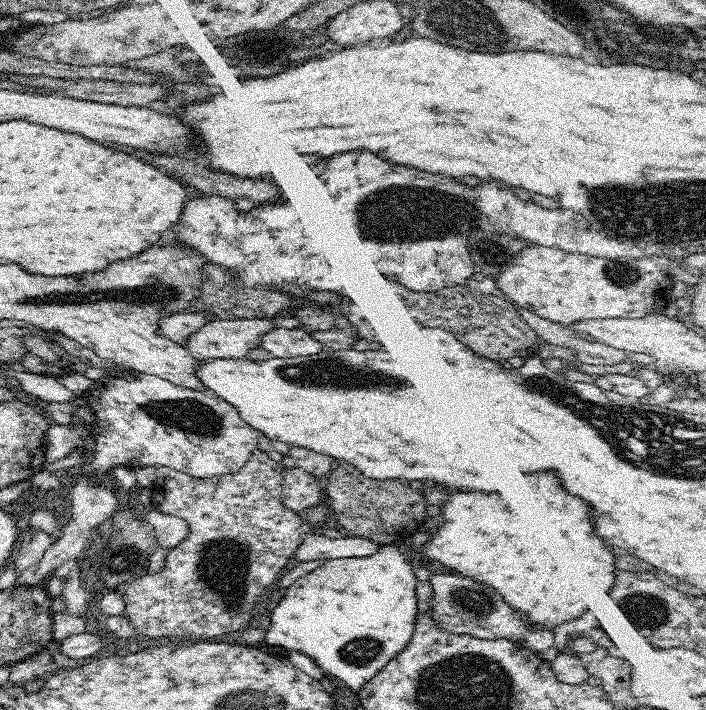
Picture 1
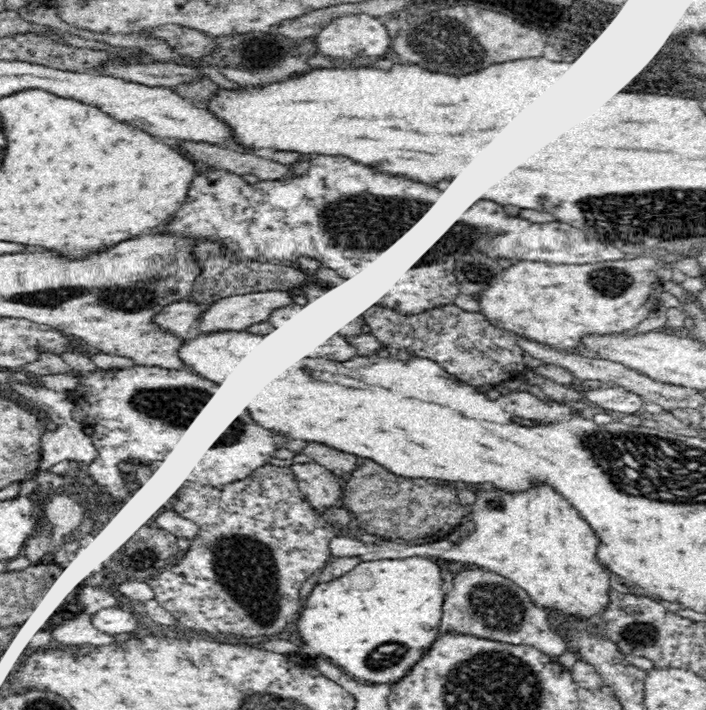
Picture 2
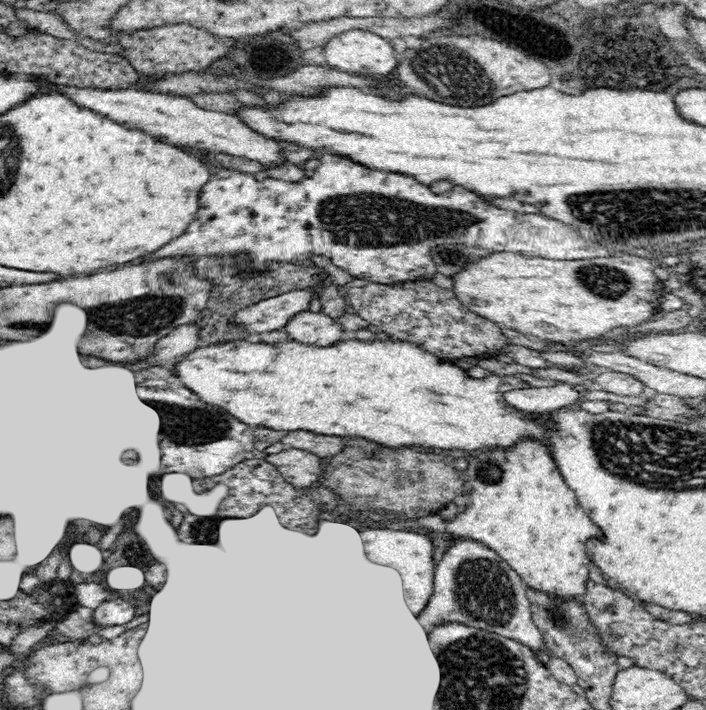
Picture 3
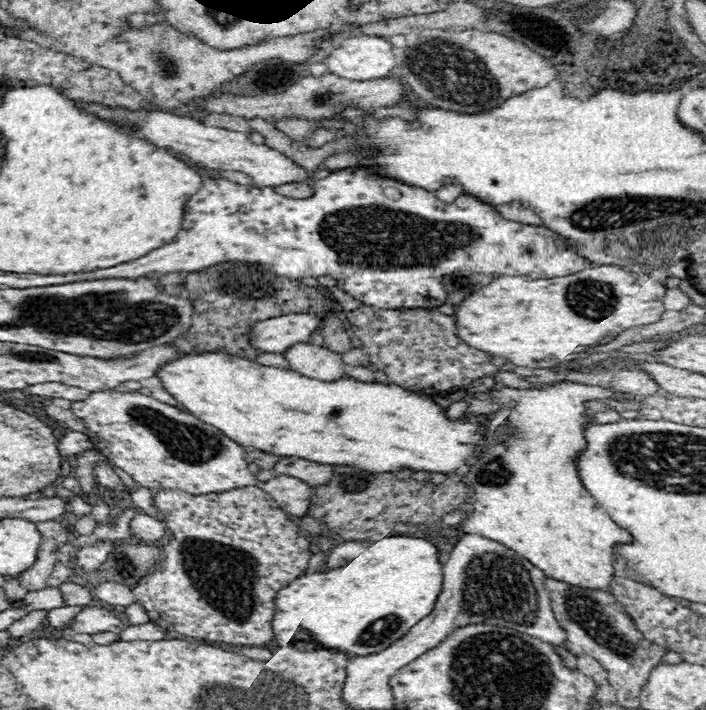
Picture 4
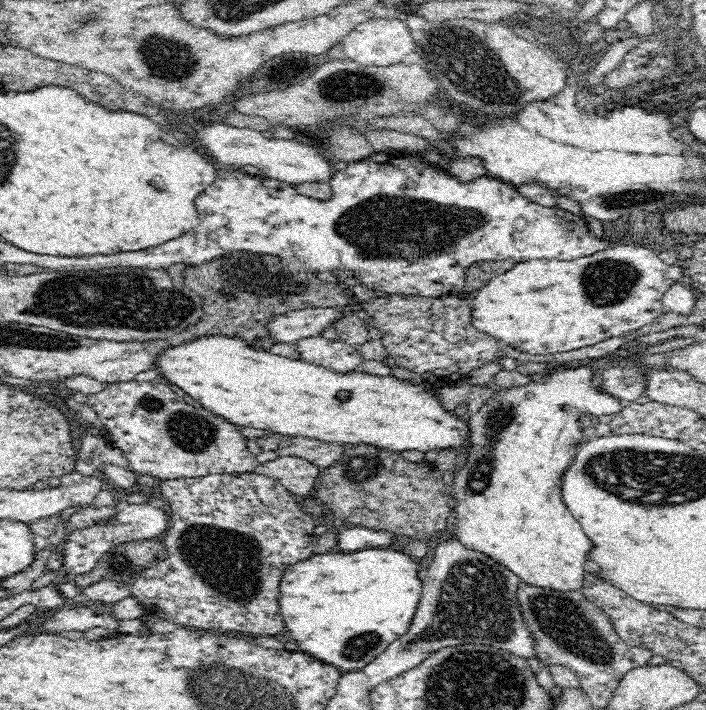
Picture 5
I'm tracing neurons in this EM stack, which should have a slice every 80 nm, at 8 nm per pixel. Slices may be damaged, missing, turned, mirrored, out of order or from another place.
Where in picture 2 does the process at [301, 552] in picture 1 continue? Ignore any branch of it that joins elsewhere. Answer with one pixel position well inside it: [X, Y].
[534, 536]

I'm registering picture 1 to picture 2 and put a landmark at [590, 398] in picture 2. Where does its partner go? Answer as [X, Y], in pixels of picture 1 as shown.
[599, 380]

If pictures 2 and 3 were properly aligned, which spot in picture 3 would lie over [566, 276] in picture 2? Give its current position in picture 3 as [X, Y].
[553, 269]

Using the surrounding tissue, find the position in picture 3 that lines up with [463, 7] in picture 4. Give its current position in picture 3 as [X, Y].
[462, 14]

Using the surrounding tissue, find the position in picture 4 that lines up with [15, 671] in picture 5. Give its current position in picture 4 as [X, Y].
[31, 671]

